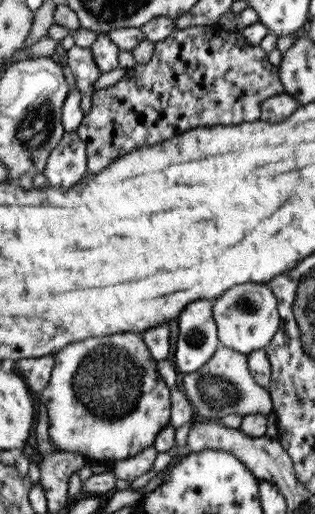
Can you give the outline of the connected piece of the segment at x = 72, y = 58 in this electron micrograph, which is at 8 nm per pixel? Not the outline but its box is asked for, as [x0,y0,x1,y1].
[65,44,100,91]

